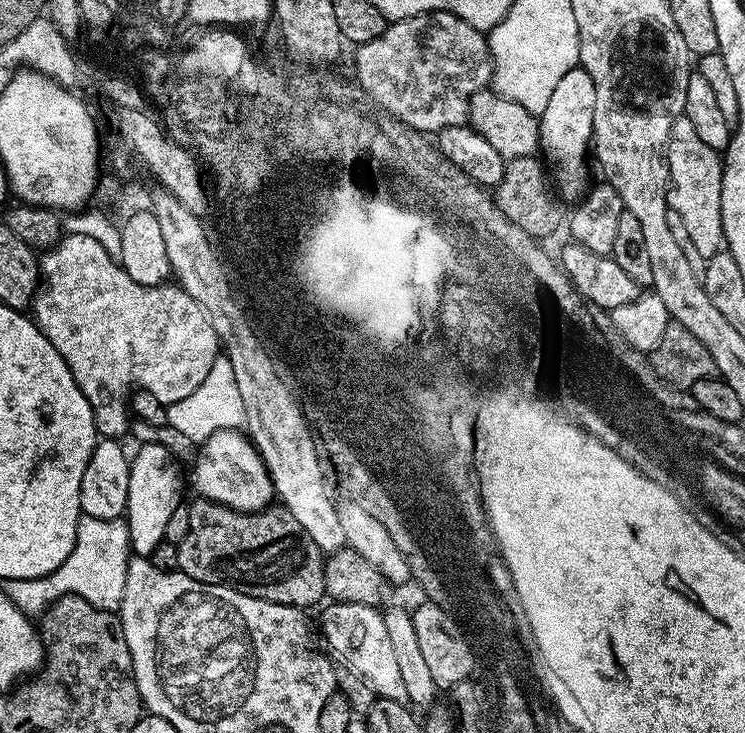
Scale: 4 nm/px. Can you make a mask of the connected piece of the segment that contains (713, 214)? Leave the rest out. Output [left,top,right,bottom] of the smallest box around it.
[668,115,725,261]

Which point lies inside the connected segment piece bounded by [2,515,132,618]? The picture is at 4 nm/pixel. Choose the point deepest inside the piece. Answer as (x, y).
(96, 570)

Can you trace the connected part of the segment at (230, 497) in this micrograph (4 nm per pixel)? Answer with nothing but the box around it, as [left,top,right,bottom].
[193,429,275,512]

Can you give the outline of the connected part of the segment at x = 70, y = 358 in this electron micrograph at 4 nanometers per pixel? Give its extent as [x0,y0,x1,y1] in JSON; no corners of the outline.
[30,232,218,438]

